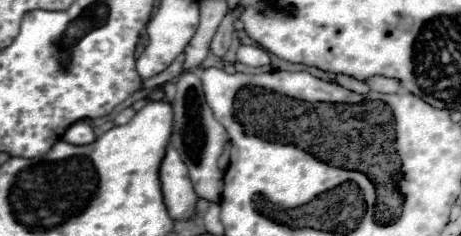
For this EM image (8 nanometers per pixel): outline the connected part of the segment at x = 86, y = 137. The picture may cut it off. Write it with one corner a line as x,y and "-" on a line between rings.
79,121
79,123
73,123
73,125
65,131
63,139
65,139
67,143
73,143
73,145
87,145
87,143
93,143
93,141
95,141
95,133
93,133
93,129
91,129
89,123

